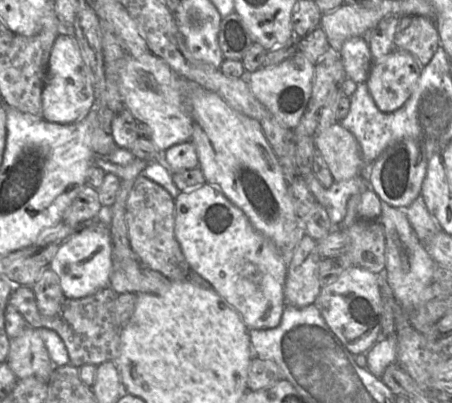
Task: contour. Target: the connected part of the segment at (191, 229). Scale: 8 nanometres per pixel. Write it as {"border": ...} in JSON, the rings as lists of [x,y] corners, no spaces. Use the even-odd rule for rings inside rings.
{"border":[[[208,183],[180,191],[174,199],[174,233],[190,269],[205,279],[240,316],[248,329],[277,327],[285,307],[284,283],[288,264],[282,251],[250,223],[244,212]]]}

